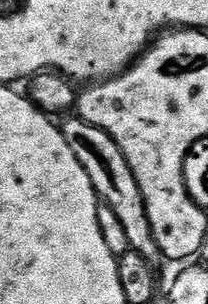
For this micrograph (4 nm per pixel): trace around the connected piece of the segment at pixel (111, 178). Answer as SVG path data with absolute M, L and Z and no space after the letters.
M76 116L66 117L60 123L61 134L71 144L71 152L79 159L79 164L91 176L91 184L95 188L98 199L119 220L123 232L127 232L127 244L131 250L139 252L143 260L157 264L162 261L159 244L155 244L155 236L151 232L151 220L147 220L147 204L143 204L143 192L139 192L139 183L135 181L135 172L131 172L131 164L127 164L127 156L119 152L119 144L103 132L103 128L95 128L95 124L87 124Z

